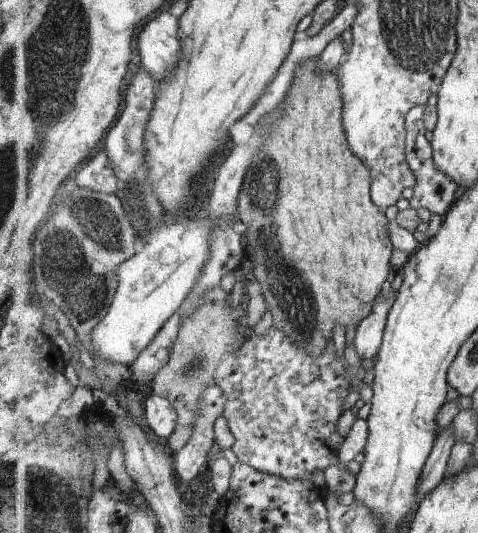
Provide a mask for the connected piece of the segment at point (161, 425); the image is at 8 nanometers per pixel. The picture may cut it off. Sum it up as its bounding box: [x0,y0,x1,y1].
[143,394,178,441]

